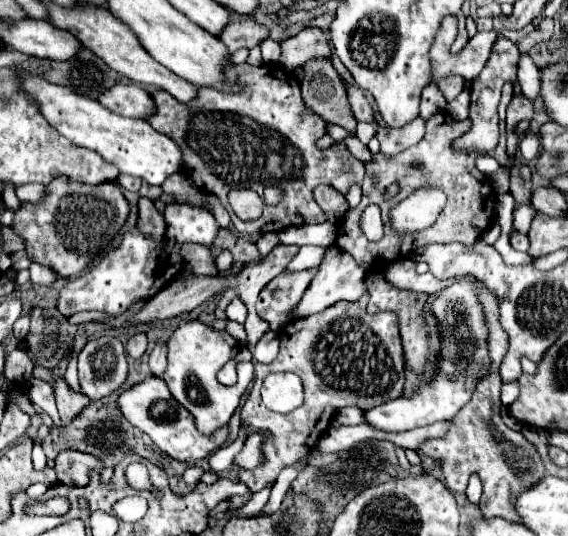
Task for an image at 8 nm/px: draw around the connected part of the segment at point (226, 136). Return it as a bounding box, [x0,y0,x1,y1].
[145,63,363,235]

